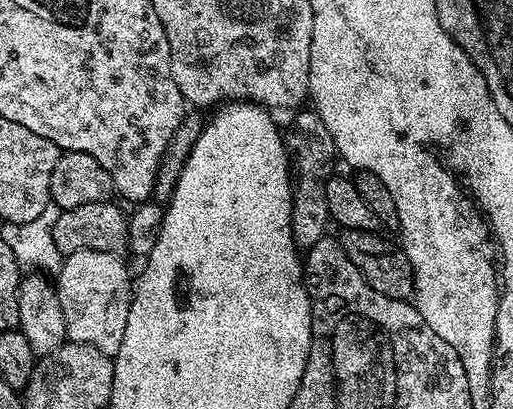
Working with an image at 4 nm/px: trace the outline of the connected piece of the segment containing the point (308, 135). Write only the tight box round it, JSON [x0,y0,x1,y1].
[284,110,336,250]

